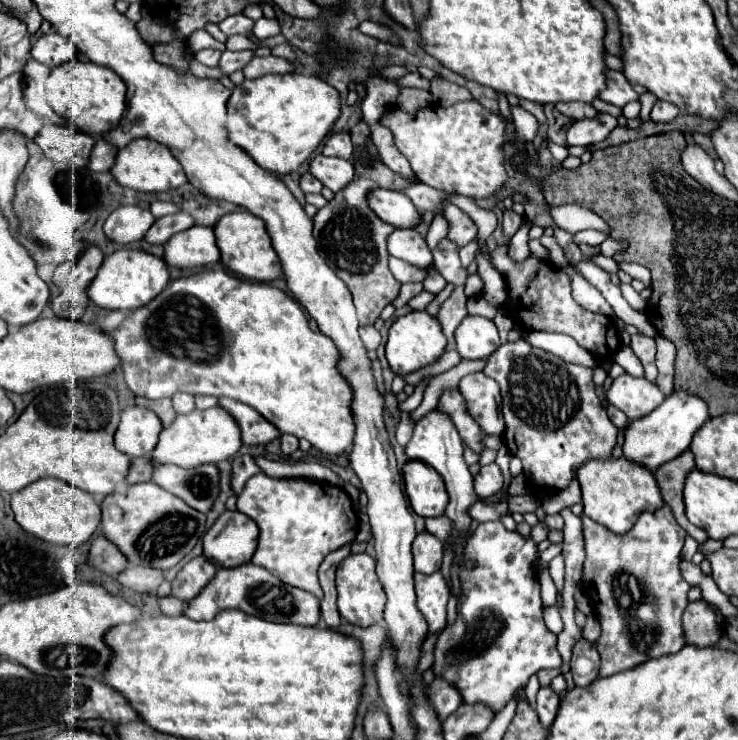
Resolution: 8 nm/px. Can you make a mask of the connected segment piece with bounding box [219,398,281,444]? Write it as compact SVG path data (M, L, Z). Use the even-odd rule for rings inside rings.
M219 398L219 406L235 418L241 430L243 444L269 444L281 434L271 422L267 422L257 410L247 404L241 404L231 398Z

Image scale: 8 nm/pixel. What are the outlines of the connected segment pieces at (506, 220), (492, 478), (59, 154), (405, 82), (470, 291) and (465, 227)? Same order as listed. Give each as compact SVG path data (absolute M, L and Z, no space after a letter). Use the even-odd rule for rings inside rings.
M507 208L503 212L503 234L511 238L519 230L519 226L521 226L521 214L515 214L511 208Z
M493 462L489 466L483 466L473 482L475 482L477 496L479 498L489 498L489 496L495 496L495 494L501 492L501 488L503 488L503 472Z
M43 126L35 136L35 144L43 154L55 162L71 164L73 168L85 168L89 162L95 138L75 126Z
M409 72L409 74L401 76L401 78L397 78L397 82L399 82L399 88L405 88L405 86L417 86L417 88L429 90L429 80L425 80L419 72Z
M471 274L465 282L465 296L471 298L471 296L479 296L483 292L483 282L477 274Z
M447 204L443 210L443 218L449 222L447 240L453 240L457 246L465 246L477 236L477 226L473 224L473 220L457 206Z

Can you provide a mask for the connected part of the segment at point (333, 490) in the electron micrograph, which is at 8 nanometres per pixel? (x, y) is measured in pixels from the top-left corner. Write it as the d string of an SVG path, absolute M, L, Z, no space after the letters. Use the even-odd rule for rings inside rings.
M257 474L247 480L243 492L237 496L237 508L259 524L259 532L261 532L259 546L251 562L257 566L263 566L265 570L269 570L275 578L283 580L285 584L307 590L321 600L323 590L317 580L317 568L321 566L323 558L329 552L339 550L341 546L353 544L357 530L359 530L357 514L355 514L353 502L347 496L347 492L339 486L331 486L325 482L313 482L305 478L271 478L267 474Z

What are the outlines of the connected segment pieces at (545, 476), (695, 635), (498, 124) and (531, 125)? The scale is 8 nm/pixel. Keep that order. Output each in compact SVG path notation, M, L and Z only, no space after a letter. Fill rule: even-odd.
M521 338L499 346L487 358L483 372L501 386L507 426L503 440L509 452L521 458L531 486L547 492L565 490L575 476L575 466L593 458L611 458L617 444L617 428L595 394L593 368L563 362Z
M703 600L691 602L683 612L683 630L685 630L685 644L695 648L709 648L715 646L721 638L715 608Z
M477 100L457 102L453 106L433 104L415 116L393 106L383 112L381 124L391 130L397 150L409 160L419 182L431 184L431 188L485 200L497 196L509 178L503 162L505 124L501 116L489 112ZM457 168L459 176L453 176Z
M509 106L511 116L515 120L518 135L528 142L533 142L537 134L537 120L533 114L525 112L521 106Z

